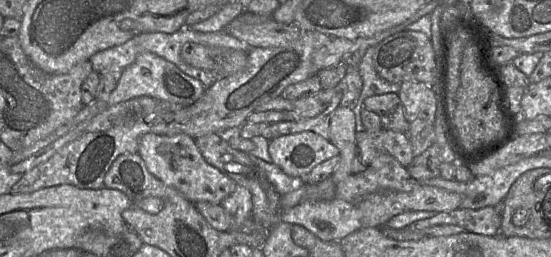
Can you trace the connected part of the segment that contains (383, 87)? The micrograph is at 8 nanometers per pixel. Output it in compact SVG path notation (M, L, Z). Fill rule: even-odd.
M374 47L366 49L362 53L362 58L358 66L363 86L358 99L352 110L355 115L355 130L361 132L366 130L361 120L361 109L364 107L364 100L372 95L397 93L400 90L400 84L390 83L381 78L373 65Z

